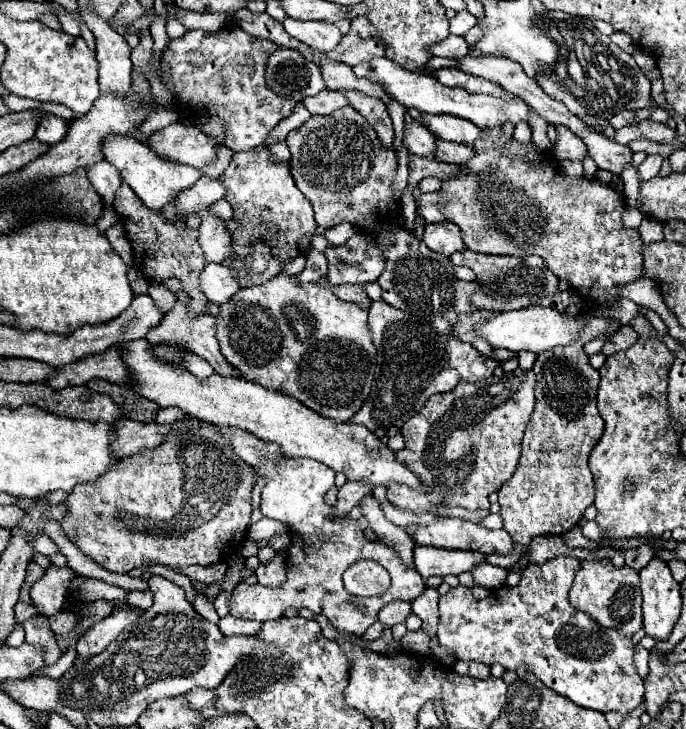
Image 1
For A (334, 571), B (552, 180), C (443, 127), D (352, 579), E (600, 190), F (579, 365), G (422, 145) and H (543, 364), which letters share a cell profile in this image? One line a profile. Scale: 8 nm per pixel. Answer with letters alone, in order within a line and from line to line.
A
B E
C
D
F H
G

